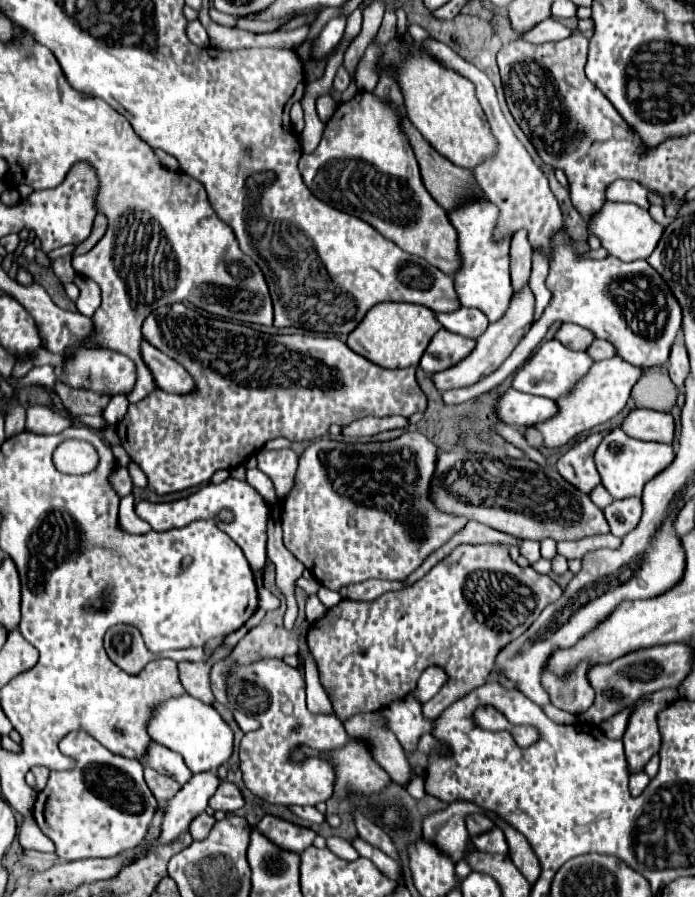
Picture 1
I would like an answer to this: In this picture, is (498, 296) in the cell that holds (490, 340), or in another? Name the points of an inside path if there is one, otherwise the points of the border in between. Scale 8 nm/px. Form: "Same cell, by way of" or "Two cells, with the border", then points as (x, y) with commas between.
Two cells, with the border (489, 323), (494, 323), (496, 320), (501, 319), (501, 317), (506, 313), (510, 300), (512, 299), (513, 293), (515, 291)

